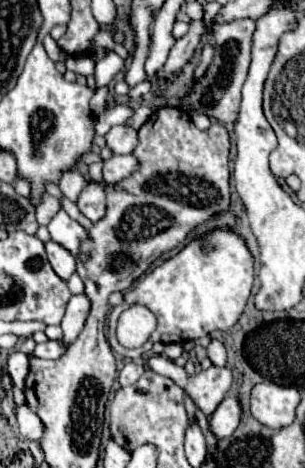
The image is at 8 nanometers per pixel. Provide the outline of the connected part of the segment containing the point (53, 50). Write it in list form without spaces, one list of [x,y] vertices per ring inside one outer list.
[[[50,35],[44,39],[44,47],[46,47],[46,53],[48,53],[48,57],[50,57],[54,63],[62,61],[62,55],[60,55],[60,47],[56,45],[56,41],[54,41]]]

